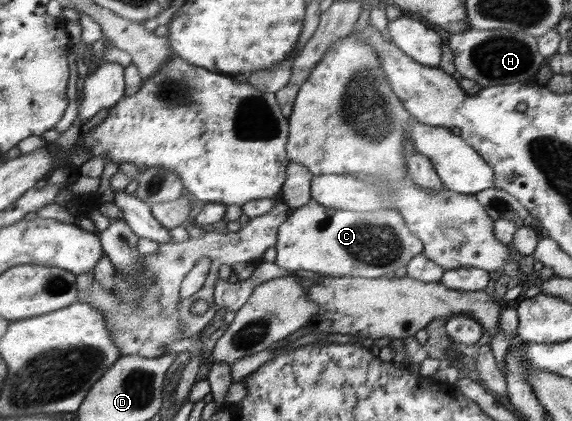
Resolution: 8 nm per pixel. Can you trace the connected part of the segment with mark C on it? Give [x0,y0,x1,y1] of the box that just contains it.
[274,198,425,278]

